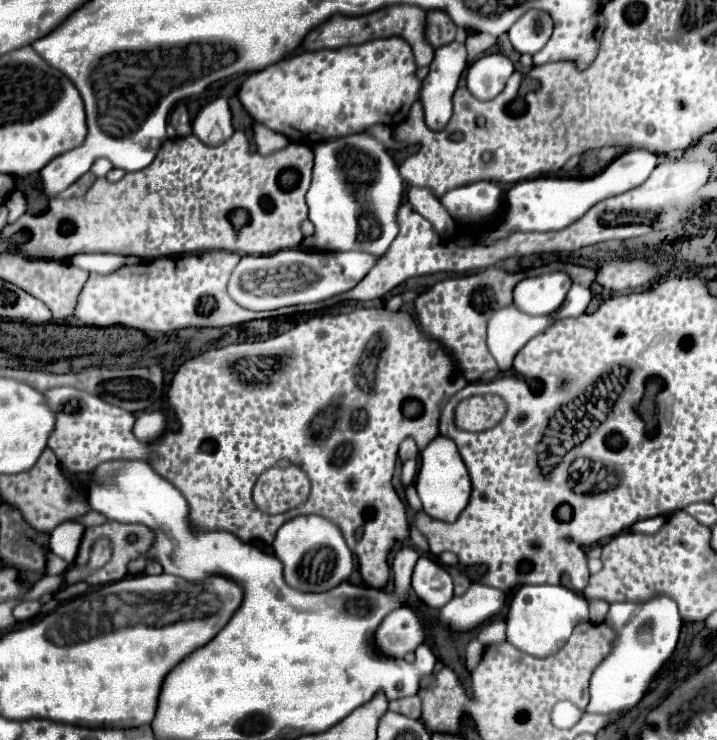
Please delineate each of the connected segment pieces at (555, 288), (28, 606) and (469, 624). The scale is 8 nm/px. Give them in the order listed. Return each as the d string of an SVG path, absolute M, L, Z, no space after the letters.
M565 272L521 280L513 290L513 304L525 314L551 314L563 304L571 284Z
M21 600L15 608L13 608L13 616L17 620L29 620L33 618L35 614L39 614L43 608L43 602L39 600Z
M475 582L464 595L454 596L440 610L440 619L456 629L473 630L475 626L497 616L503 604L505 594L501 590Z

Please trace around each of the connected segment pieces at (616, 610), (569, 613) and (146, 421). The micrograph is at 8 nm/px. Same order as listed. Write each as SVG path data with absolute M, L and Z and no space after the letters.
M657 596L655 600L647 602L611 604L603 622L613 628L615 640L611 652L591 674L591 700L587 710L593 714L625 712L643 698L643 694L649 690L653 676L673 654L683 622L677 612L677 604L669 596Z
M521 586L505 617L506 640L525 654L545 658L557 652L579 622L589 620L589 604L583 596L565 586Z
M153 410L153 412L141 412L135 422L135 436L141 442L151 442L159 438L167 430L167 414L163 410Z

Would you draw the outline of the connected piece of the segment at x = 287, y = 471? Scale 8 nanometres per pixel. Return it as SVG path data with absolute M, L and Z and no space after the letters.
M273 466L265 470L255 488L253 502L265 514L283 514L297 508L309 496L309 480L297 466Z

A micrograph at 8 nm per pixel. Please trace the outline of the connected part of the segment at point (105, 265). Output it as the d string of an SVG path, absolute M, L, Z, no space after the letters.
M75 254L69 262L77 268L81 268L81 270L87 270L87 272L107 274L107 272L115 272L123 266L137 264L139 258L135 258L135 256L117 256L117 254Z

